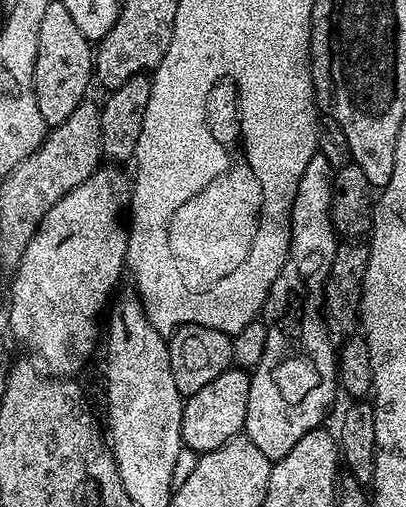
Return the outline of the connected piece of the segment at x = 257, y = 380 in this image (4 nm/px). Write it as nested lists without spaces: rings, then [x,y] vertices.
[[[319,153],[313,155],[311,161],[307,161],[307,170],[303,173],[303,178],[299,180],[299,189],[295,189],[295,201],[293,202],[293,208],[289,214],[289,260],[283,265],[283,269],[279,269],[279,277],[275,277],[275,281],[271,285],[269,295],[265,299],[263,308],[263,322],[267,329],[267,349],[263,353],[261,360],[257,362],[256,367],[252,368],[251,371],[251,393],[247,401],[247,417],[245,418],[244,434],[248,435],[251,441],[255,441],[255,445],[259,445],[259,449],[263,449],[263,453],[270,461],[287,457],[287,453],[291,453],[291,449],[299,442],[299,437],[303,437],[303,433],[311,433],[311,429],[322,426],[322,424],[326,422],[324,420],[325,414],[328,413],[329,406],[333,403],[333,398],[339,395],[335,343],[325,327],[325,313],[323,310],[327,273],[335,261],[335,253],[339,246],[339,236],[337,230],[333,228],[333,218],[331,217],[334,170],[334,167],[327,161],[327,157],[323,157]]]

